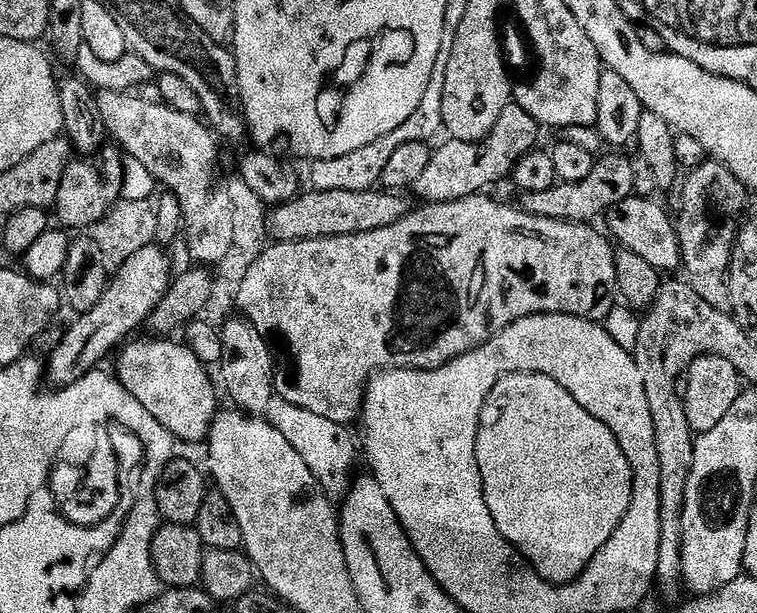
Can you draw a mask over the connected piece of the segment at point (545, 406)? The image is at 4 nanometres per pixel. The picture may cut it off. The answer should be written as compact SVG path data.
M513 370L513 371L511 371L511 372L509 372L509 373L507 373L507 374L505 374L505 375L503 375L503 376L501 376L501 377L500 377L500 380L499 380L499 382L497 382L497 384L496 384L496 385L495 385L495 386L494 386L494 390L490 390L490 394L489 394L489 395L488 395L488 397L486 397L486 399L484 399L484 405L483 405L483 406L482 406L482 414L481 414L481 415L480 415L480 437L479 437L479 438L478 438L478 448L479 448L479 453L480 453L480 464L481 464L481 468L482 468L482 469L483 469L483 471L484 471L484 474L485 474L485 491L486 491L486 492L488 492L488 493L490 493L490 496L491 496L491 499L492 499L492 500L493 500L493 501L494 501L494 504L495 504L495 507L496 507L496 508L497 508L497 509L499 509L499 511L500 511L500 512L501 512L501 513L502 513L502 516L503 516L503 512L502 512L502 511L504 511L504 516L505 516L505 517L504 517L504 516L503 516L503 519L504 519L504 520L505 520L505 521L507 521L507 520L506 520L506 519L508 519L508 520L509 520L509 522L510 522L510 523L512 523L512 528L513 528L513 530L514 530L514 531L516 531L516 532L517 532L517 534L518 534L518 535L520 535L520 536L521 536L521 538L522 538L522 539L524 539L524 540L525 540L525 542L526 542L526 543L528 543L528 544L529 544L529 546L530 546L530 547L532 547L532 548L533 548L533 550L534 550L534 551L536 551L536 552L541 552L541 554L542 554L542 555L544 555L544 556L545 556L545 558L546 558L546 559L548 559L548 560L549 560L549 562L550 562L550 563L552 563L552 564L553 564L553 566L554 566L554 567L556 567L556 568L557 568L557 570L558 570L558 571L560 571L560 572L572 572L572 573L571 573L571 574L579 574L579 573L581 573L581 572L583 572L583 571L584 571L584 569L585 569L585 568L587 568L587 567L588 567L588 563L589 563L589 562L591 562L591 560L593 560L593 559L594 559L594 557L595 557L595 556L596 556L596 555L597 555L597 554L598 554L598 550L602 550L602 546L606 546L606 542L607 542L607 541L608 541L608 540L609 540L609 538L611 538L611 536L612 536L612 535L613 535L613 534L614 534L614 530L618 530L618 526L619 526L619 525L620 525L620 523L621 523L621 522L622 522L622 518L623 518L623 517L624 517L624 515L625 515L625 514L626 514L626 510L627 510L627 509L628 509L628 508L629 508L629 506L631 506L631 505L632 505L632 494L633 494L633 491L634 491L634 464L633 464L633 461L632 461L632 460L631 460L631 459L630 459L630 456L629 456L629 453L628 453L628 452L627 452L627 451L626 451L626 448L625 448L625 452L626 452L626 453L624 453L624 448L623 448L623 446L622 446L622 445L620 445L620 440L621 440L621 437L620 437L620 436L619 436L619 435L618 435L618 432L617 432L617 429L616 429L616 428L615 428L615 427L613 427L613 425L612 425L612 424L611 424L611 423L609 423L609 421L608 421L608 420L607 420L607 419L604 419L604 418L601 418L601 417L600 417L600 416L599 416L599 415L597 415L597 413L596 413L596 412L595 412L595 411L593 411L593 409L592 409L592 408L591 408L591 407L589 407L589 405L588 405L588 404L587 404L587 403L585 403L585 401L584 401L584 400L583 400L583 399L581 399L581 397L580 397L580 396L579 396L579 395L577 395L577 396L578 396L578 397L576 397L576 396L575 396L575 394L574 394L574 393L572 393L572 392L571 392L571 390L570 390L570 389L568 389L568 388L567 388L567 386L566 386L566 385L564 385L564 384L559 384L559 382L558 382L558 381L556 381L556 380L555 380L555 378L556 378L556 379L557 379L557 377L556 377L556 376L555 376L555 375L552 375L552 374L549 374L549 373L548 373L548 372L547 372L547 371L544 371L544 370L536 370L536 371L540 371L540 372L524 372L524 371L525 371L525 370Z

